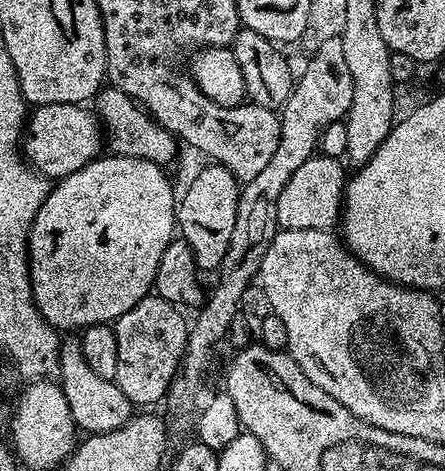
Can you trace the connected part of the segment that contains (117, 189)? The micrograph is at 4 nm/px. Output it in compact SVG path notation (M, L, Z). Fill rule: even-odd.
M103 154L97 160L93 160L88 166L76 170L76 174L68 174L63 180L57 181L47 191L44 202L36 214L36 218L30 224L30 285L36 306L40 314L59 330L81 330L93 324L110 324L120 319L136 302L140 302L146 296L151 295L156 278L156 270L160 266L160 258L164 258L164 250L168 250L170 241L176 236L176 192L166 177L167 169L160 164L153 164L144 158L128 158L117 154Z

